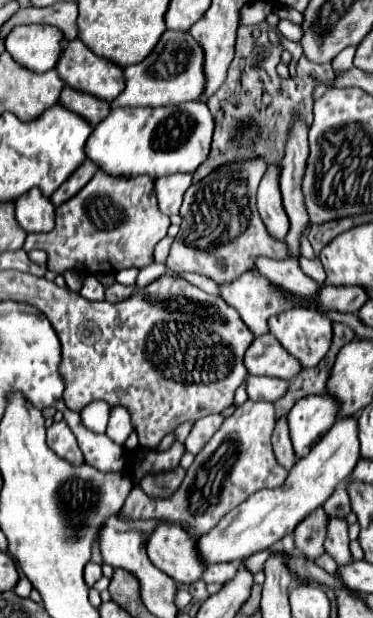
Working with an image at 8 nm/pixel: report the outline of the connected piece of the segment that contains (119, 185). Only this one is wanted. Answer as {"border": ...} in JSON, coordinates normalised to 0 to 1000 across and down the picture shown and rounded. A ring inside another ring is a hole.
{"border":[[[263,277],[236,299],[193,322],[150,335],[150,367],[129,377],[80,377],[64,390],[64,406],[118,403],[129,409],[134,439],[220,439],[220,442],[316,442],[327,435],[381,435],[408,426],[418,393],[445,383],[456,367],[450,348],[429,345],[413,319],[413,290],[375,286],[295,286]]]}

